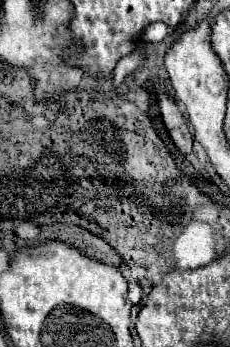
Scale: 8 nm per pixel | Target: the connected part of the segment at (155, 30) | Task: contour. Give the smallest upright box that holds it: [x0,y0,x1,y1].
[143,23,167,43]

